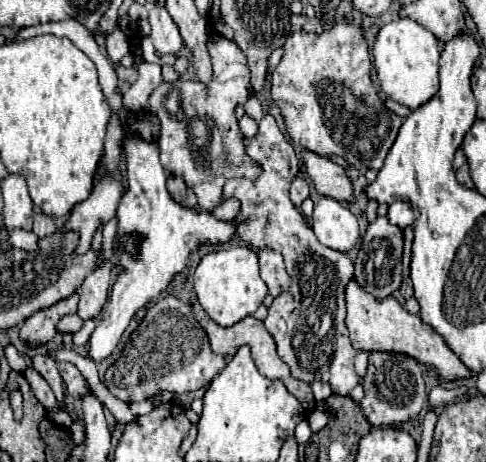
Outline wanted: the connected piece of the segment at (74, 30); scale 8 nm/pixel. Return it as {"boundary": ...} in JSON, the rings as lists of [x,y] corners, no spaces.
{"boundary":[[[67,18],[67,20],[59,20],[59,22],[47,22],[47,24],[39,24],[39,26],[31,26],[31,28],[23,28],[17,34],[17,40],[25,40],[25,38],[33,38],[39,34],[55,34],[55,36],[65,36],[69,38],[81,52],[85,52],[97,66],[97,72],[103,70],[110,62],[107,60],[107,54],[97,46],[93,34],[75,18]]]}

